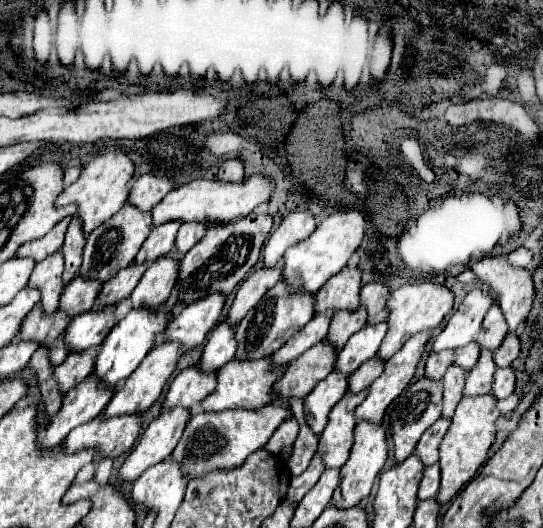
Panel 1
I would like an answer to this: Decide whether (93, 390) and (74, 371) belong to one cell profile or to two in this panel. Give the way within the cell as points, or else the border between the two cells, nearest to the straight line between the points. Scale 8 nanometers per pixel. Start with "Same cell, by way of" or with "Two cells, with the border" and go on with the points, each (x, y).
Two cells, with the border (63, 395), (69, 392), (69, 390), (75, 388), (75, 386), (81, 384), (83, 380), (86, 380), (93, 373)

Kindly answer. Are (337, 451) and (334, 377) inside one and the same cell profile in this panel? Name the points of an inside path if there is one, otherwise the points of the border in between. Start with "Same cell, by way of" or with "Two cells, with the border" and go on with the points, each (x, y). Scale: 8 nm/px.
Two cells, with the border (318, 435), (323, 433), (328, 422), (328, 415), (331, 413), (333, 406), (338, 404), (348, 391)

